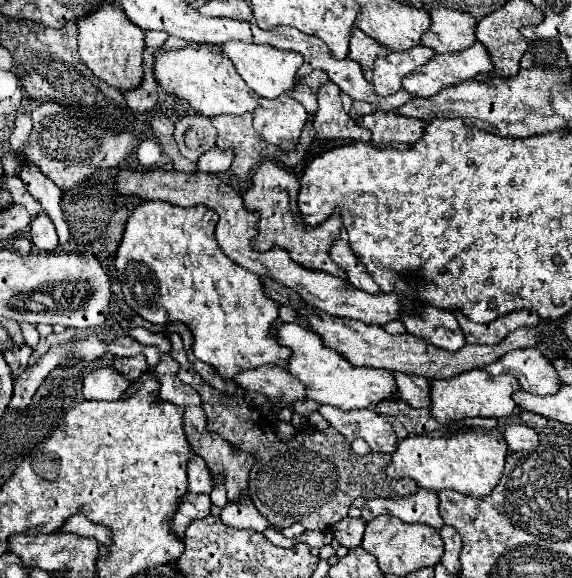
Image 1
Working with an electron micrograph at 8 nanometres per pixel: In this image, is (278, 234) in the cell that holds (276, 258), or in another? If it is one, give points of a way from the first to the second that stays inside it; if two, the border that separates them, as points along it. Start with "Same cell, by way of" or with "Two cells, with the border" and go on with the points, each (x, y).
Two cells, with the border (259, 215), (258, 234), (254, 241), (254, 247), (260, 251), (267, 251), (273, 246), (278, 246), (289, 253), (290, 259), (303, 266)

